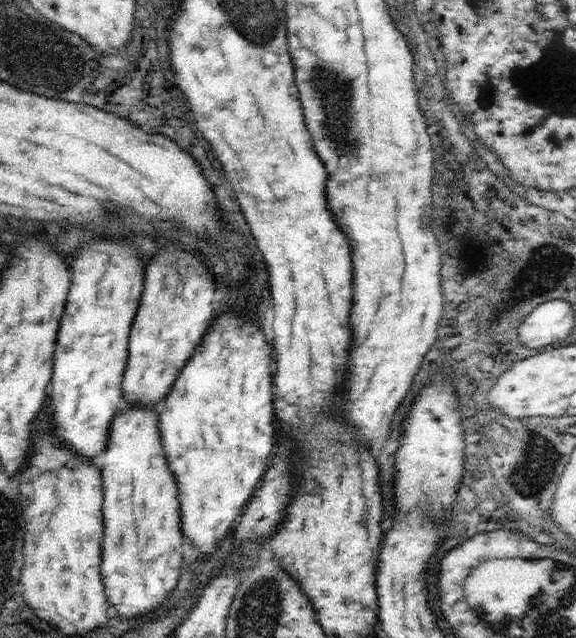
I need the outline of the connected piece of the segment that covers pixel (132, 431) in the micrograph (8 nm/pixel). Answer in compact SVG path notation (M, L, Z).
M127 404L113 418L107 447L98 455L96 466L103 482L102 514L104 515L103 553L100 572L111 612L119 619L131 619L160 608L177 587L181 574L183 548L179 488L161 445L155 407Z

